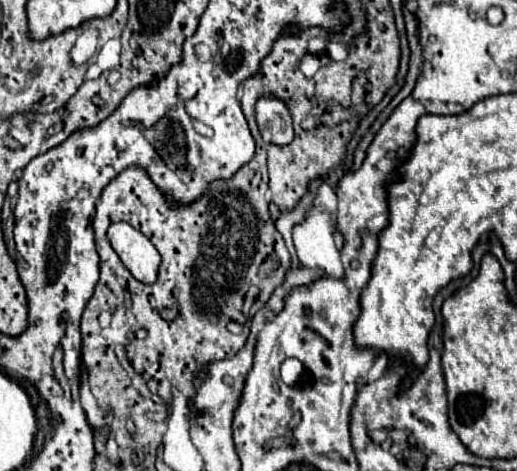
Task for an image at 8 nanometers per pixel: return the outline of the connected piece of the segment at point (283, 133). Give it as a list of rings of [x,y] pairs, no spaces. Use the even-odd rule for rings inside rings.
[[[262,96],[256,102],[256,122],[266,144],[290,144],[294,138],[292,116],[284,100],[276,96]]]

